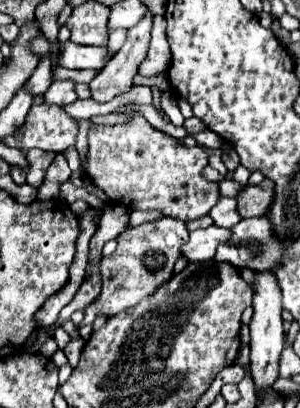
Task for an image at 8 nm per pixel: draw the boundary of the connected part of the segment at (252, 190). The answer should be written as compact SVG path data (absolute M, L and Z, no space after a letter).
M263 180L257 186L249 186L247 184L235 196L237 212L241 214L241 218L263 216L265 210L269 208L269 198L273 198L273 182Z

